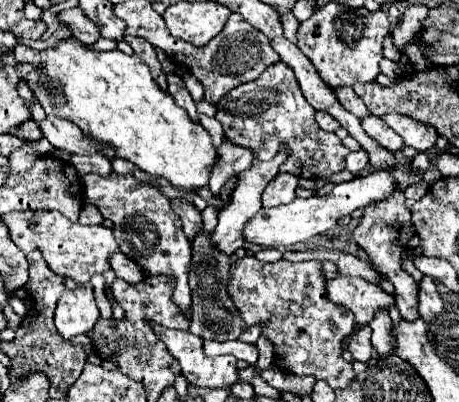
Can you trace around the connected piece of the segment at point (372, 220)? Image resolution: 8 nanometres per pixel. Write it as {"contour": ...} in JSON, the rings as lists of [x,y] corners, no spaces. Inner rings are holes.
{"contour":[[[395,188],[385,200],[367,204],[363,208],[363,218],[361,218],[359,226],[353,230],[353,240],[367,252],[373,270],[379,272],[381,278],[387,278],[389,282],[393,282],[397,308],[405,320],[415,320],[419,316],[417,282],[401,266],[401,254],[413,236],[415,236],[415,228],[411,224],[411,212],[405,206],[405,194],[399,188]]]}

